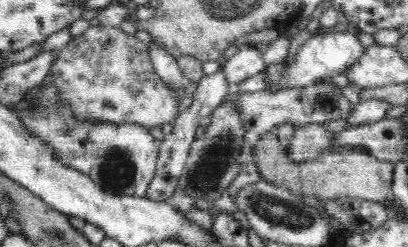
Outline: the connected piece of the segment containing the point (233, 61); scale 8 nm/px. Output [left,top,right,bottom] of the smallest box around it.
[223,45,264,94]

